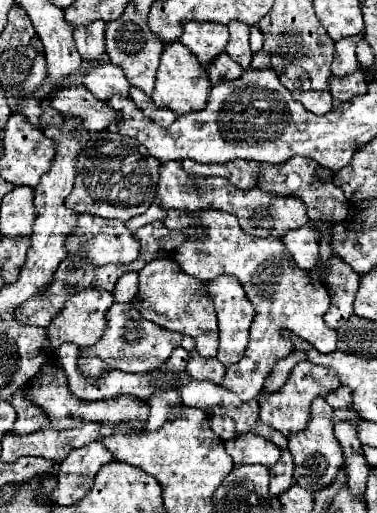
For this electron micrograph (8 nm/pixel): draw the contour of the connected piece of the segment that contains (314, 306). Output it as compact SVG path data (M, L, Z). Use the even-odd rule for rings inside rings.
M170 209L166 219L162 221L166 229L184 231L186 243L176 247L174 259L188 273L202 281L214 281L216 277L228 273L238 277L242 283L248 301L256 309L256 319L250 329L250 343L242 355L242 359L230 367L226 367L226 375L222 379L222 387L234 391L240 399L256 399L262 391L262 383L266 373L270 373L272 363L276 363L282 355L292 351L292 343L282 331L290 331L300 339L312 343L320 353L332 353L336 349L338 335L336 331L328 331L324 323L326 307L330 307L330 297L326 295L326 287L320 281L314 281L306 271L302 271L282 239L278 237L252 237L246 235L238 227L238 219L234 215L226 215L224 211L180 211ZM192 229L204 229L204 235L192 233Z

